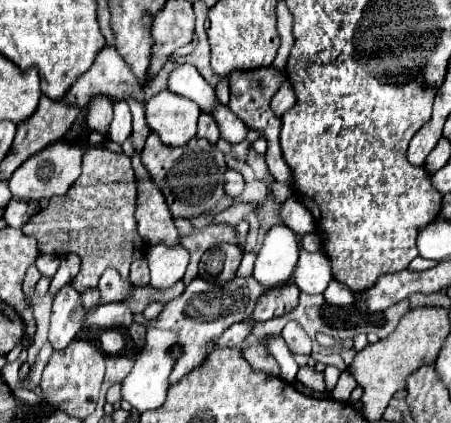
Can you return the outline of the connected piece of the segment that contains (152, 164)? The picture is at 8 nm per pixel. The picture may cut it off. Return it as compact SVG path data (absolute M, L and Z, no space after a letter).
M150 133L144 149L142 149L142 163L150 173L150 181L162 189L162 195L172 211L172 217L184 217L194 219L208 211L212 211L218 201L226 195L224 193L224 153L216 149L216 145L210 145L206 139L194 137L184 147L168 147L162 145L160 137L156 133Z

